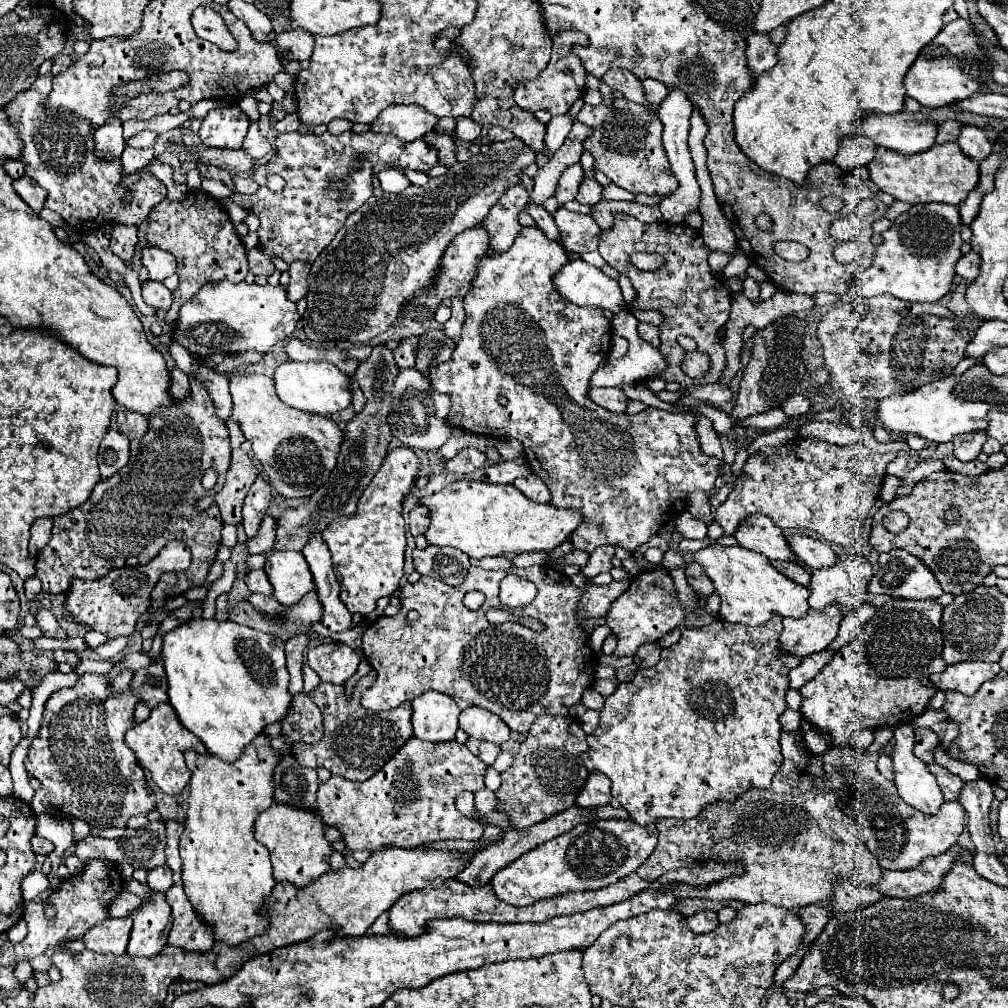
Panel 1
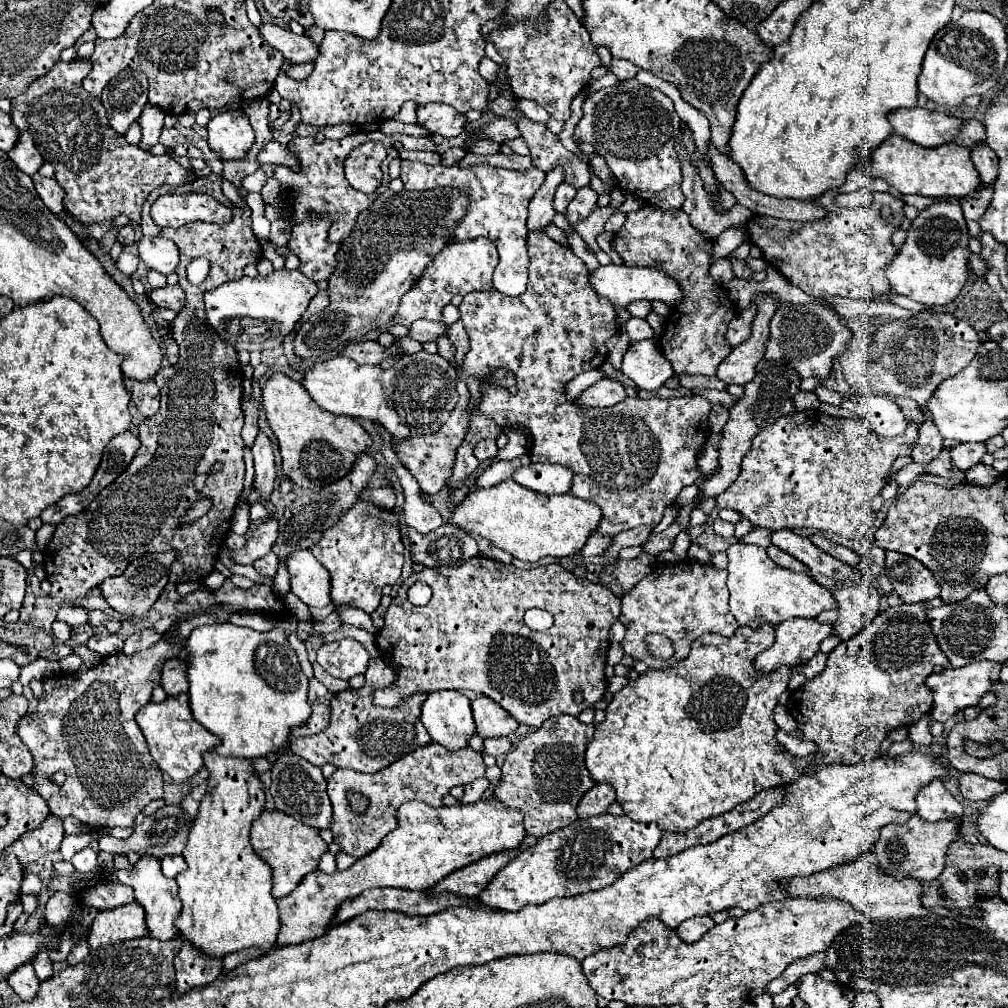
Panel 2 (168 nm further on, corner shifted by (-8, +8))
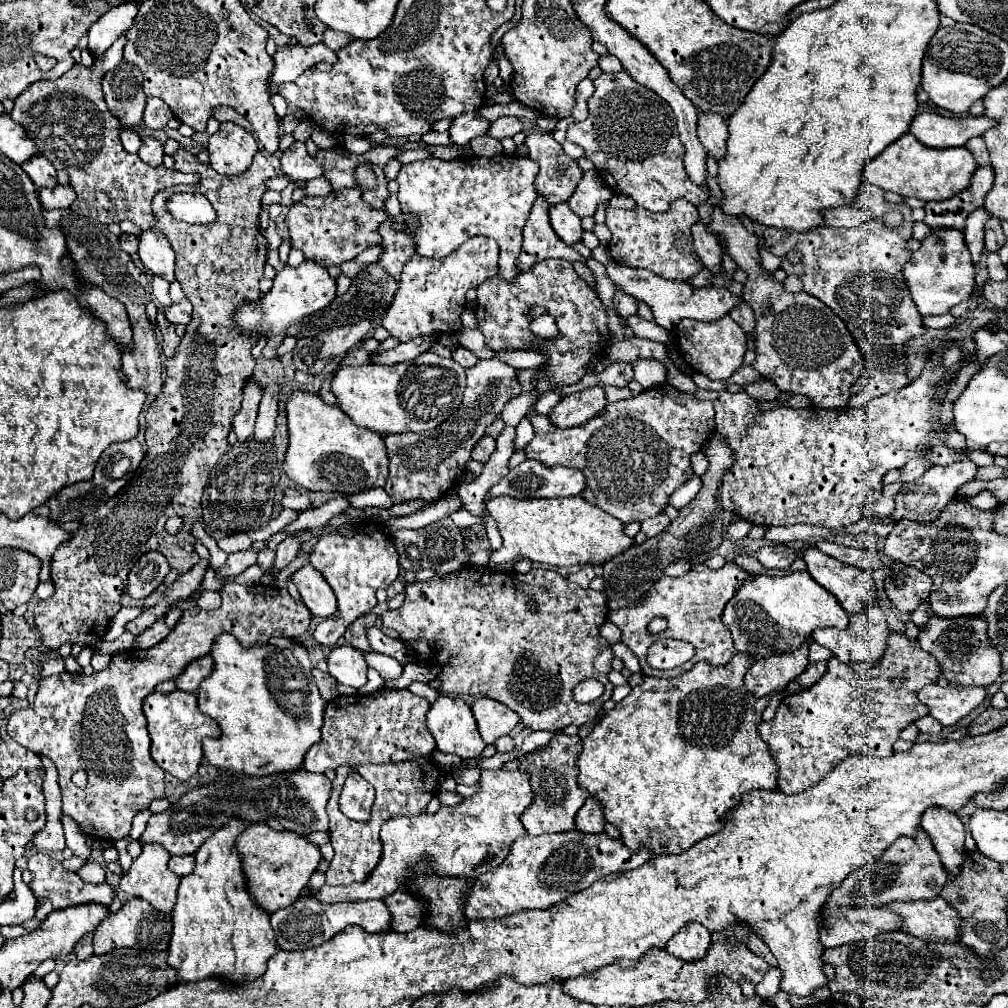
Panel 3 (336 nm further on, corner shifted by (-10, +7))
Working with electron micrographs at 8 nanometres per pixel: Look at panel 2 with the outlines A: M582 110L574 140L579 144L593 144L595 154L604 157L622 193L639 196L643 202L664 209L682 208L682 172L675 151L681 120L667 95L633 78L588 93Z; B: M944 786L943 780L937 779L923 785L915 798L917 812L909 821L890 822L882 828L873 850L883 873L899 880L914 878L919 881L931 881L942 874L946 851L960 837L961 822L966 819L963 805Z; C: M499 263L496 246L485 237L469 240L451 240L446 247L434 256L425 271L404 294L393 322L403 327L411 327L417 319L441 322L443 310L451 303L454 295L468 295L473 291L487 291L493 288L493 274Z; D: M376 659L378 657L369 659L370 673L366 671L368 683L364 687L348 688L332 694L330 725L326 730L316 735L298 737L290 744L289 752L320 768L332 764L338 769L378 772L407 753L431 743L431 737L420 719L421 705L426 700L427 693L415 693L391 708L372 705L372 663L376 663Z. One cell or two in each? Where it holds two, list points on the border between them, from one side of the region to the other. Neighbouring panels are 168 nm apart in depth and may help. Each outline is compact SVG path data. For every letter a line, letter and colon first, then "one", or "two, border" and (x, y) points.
A: one
B: two, border (917, 812), (923, 819), (929, 821), (951, 818), (961, 821)
C: one
D: one

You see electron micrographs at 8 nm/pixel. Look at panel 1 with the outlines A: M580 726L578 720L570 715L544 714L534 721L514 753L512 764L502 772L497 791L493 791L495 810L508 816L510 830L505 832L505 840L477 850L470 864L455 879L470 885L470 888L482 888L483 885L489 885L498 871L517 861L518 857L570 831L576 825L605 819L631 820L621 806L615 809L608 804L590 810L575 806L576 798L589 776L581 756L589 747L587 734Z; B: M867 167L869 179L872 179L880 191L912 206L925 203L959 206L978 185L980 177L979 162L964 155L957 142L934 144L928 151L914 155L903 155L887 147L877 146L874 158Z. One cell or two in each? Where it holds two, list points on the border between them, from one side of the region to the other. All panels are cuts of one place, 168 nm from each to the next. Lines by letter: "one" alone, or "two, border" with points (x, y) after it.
A: two, border (574, 806), (522, 831), (510, 830)
B: one

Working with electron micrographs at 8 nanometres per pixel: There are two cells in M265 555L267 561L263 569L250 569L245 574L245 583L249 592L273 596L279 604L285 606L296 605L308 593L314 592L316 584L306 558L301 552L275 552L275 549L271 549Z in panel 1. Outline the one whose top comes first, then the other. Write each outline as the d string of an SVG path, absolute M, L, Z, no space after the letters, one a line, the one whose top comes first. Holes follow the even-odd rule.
M271 549L265 555L267 561L263 569L273 588L273 597L279 604L296 605L308 593L314 592L316 584L301 552L275 552Z
M250 569L247 571L245 574L245 583L249 592L273 596L273 588L271 588L270 580L268 580L264 569Z

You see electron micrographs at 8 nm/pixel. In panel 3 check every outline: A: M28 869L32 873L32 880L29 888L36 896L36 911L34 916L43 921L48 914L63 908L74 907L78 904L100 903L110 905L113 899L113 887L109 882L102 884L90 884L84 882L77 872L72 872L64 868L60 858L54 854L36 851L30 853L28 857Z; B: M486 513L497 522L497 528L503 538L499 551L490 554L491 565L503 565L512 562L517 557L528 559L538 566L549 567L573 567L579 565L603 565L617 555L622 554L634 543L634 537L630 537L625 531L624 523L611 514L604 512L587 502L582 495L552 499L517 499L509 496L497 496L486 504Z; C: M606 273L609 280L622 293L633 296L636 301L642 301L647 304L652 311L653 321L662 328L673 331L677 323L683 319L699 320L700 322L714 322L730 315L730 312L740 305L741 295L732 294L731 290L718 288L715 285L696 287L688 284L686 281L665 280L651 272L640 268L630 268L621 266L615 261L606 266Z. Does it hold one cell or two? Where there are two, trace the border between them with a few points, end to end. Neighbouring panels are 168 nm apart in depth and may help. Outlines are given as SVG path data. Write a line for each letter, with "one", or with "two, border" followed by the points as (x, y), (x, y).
A: one
B: one
C: one

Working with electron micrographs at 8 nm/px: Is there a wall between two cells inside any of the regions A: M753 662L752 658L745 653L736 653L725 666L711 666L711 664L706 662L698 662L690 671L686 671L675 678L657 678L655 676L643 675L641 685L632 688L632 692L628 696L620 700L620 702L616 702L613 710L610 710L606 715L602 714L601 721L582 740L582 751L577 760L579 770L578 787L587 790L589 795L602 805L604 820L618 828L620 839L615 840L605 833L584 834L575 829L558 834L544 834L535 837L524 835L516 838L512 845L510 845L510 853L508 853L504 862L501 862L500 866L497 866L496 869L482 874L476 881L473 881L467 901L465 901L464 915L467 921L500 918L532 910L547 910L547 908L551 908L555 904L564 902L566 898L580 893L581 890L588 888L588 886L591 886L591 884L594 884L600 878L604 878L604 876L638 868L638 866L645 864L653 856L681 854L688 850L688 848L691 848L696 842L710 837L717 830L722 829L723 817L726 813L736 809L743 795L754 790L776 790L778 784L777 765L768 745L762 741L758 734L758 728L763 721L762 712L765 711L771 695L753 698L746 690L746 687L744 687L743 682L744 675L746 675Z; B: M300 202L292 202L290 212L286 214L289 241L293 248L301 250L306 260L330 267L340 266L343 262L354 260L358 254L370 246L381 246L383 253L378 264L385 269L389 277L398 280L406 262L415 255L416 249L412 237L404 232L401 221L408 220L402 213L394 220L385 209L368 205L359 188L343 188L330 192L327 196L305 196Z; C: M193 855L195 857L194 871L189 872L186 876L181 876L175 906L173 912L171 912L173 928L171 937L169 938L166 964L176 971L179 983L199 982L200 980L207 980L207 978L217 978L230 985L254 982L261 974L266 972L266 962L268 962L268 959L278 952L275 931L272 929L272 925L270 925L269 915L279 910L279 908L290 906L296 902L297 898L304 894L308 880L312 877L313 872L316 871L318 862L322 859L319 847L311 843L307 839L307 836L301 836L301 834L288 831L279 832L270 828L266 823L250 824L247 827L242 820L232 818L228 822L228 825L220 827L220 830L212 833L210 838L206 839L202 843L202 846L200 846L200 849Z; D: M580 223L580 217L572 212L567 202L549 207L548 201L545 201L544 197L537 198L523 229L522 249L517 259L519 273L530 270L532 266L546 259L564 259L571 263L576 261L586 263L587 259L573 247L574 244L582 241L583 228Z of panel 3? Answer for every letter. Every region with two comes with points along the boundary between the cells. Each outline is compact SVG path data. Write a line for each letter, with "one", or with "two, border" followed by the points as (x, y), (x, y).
A: two, border (620, 838), (633, 852), (645, 848), (653, 855)
B: two, border (389, 219), (386, 219), (378, 227), (378, 233), (381, 236), (380, 245)
C: two, border (246, 826), (235, 838), (233, 845), (241, 861), (245, 885), (252, 900), (269, 914)
D: two, border (549, 207), (549, 225), (558, 237), (572, 246)

